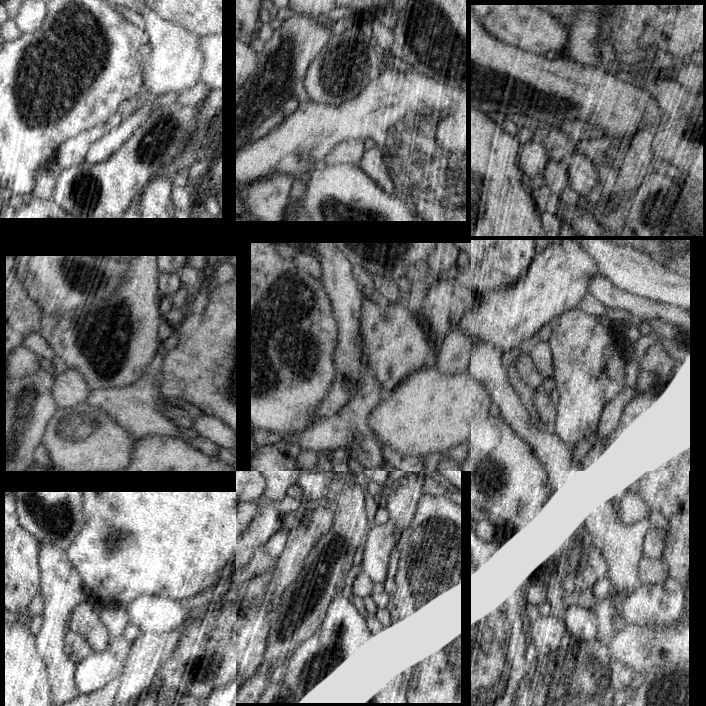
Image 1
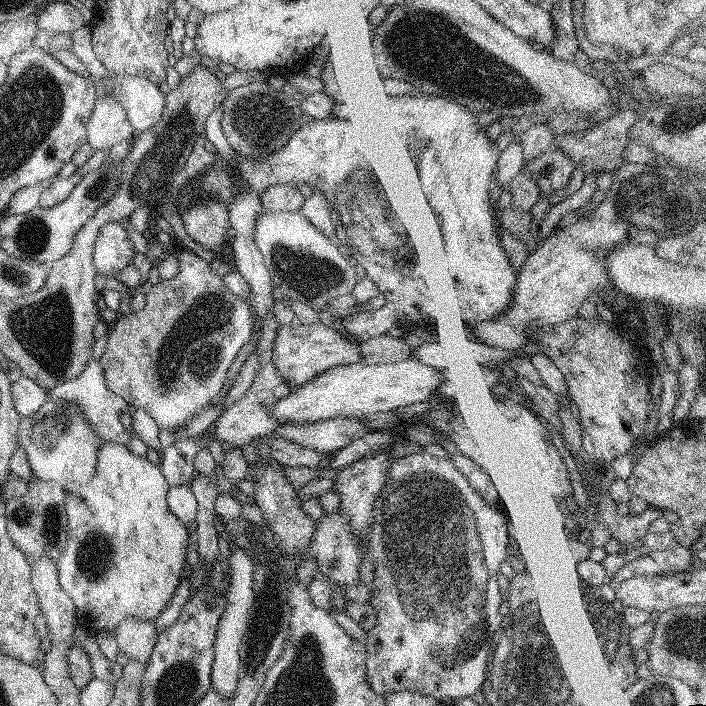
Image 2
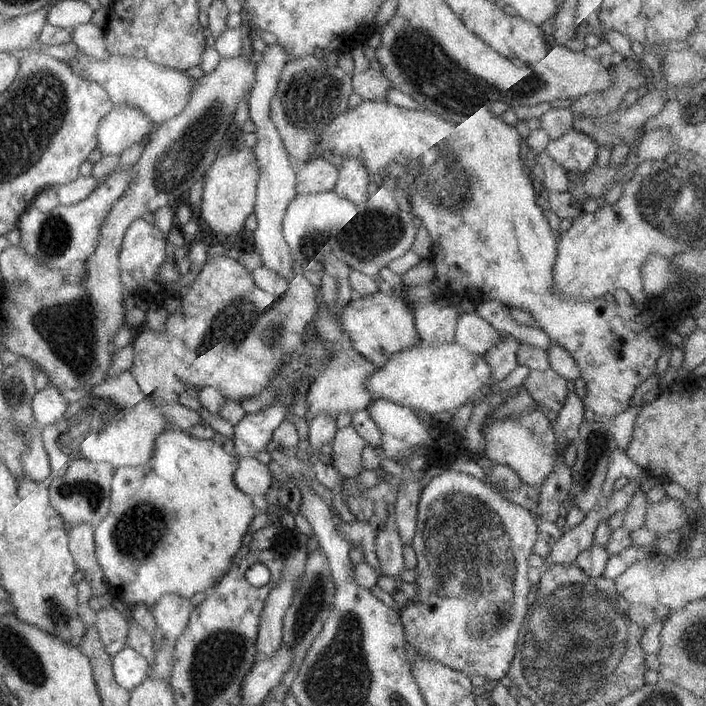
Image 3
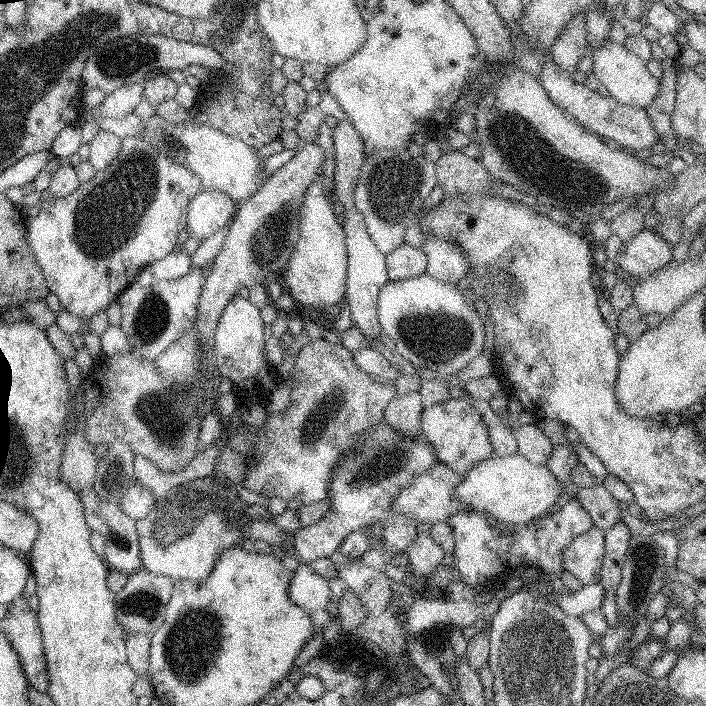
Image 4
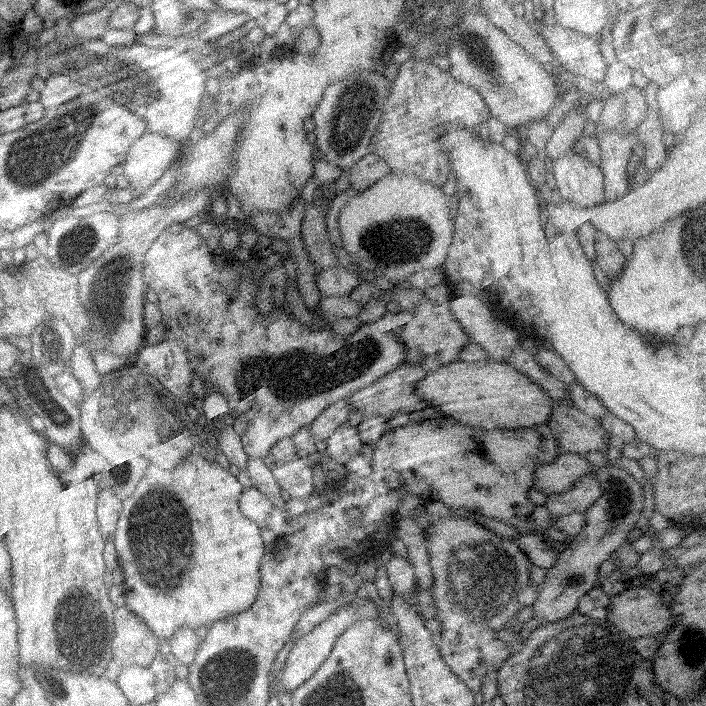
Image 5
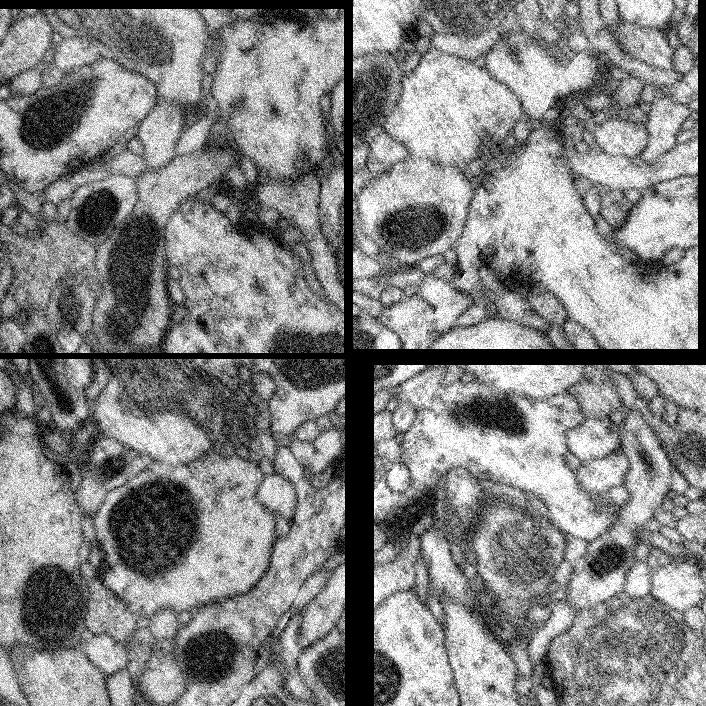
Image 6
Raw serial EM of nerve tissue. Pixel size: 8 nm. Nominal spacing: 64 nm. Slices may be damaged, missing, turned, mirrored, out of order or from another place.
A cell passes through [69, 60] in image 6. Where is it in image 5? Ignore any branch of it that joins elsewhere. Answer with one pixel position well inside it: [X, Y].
[59, 89]

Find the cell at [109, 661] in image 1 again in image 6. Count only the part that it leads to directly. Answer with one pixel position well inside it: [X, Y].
[108, 655]

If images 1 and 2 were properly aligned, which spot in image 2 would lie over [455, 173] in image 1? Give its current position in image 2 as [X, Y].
[401, 239]

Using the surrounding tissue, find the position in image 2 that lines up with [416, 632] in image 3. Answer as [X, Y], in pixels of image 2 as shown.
[381, 655]

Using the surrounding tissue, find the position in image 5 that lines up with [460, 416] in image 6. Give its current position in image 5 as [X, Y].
[424, 445]

